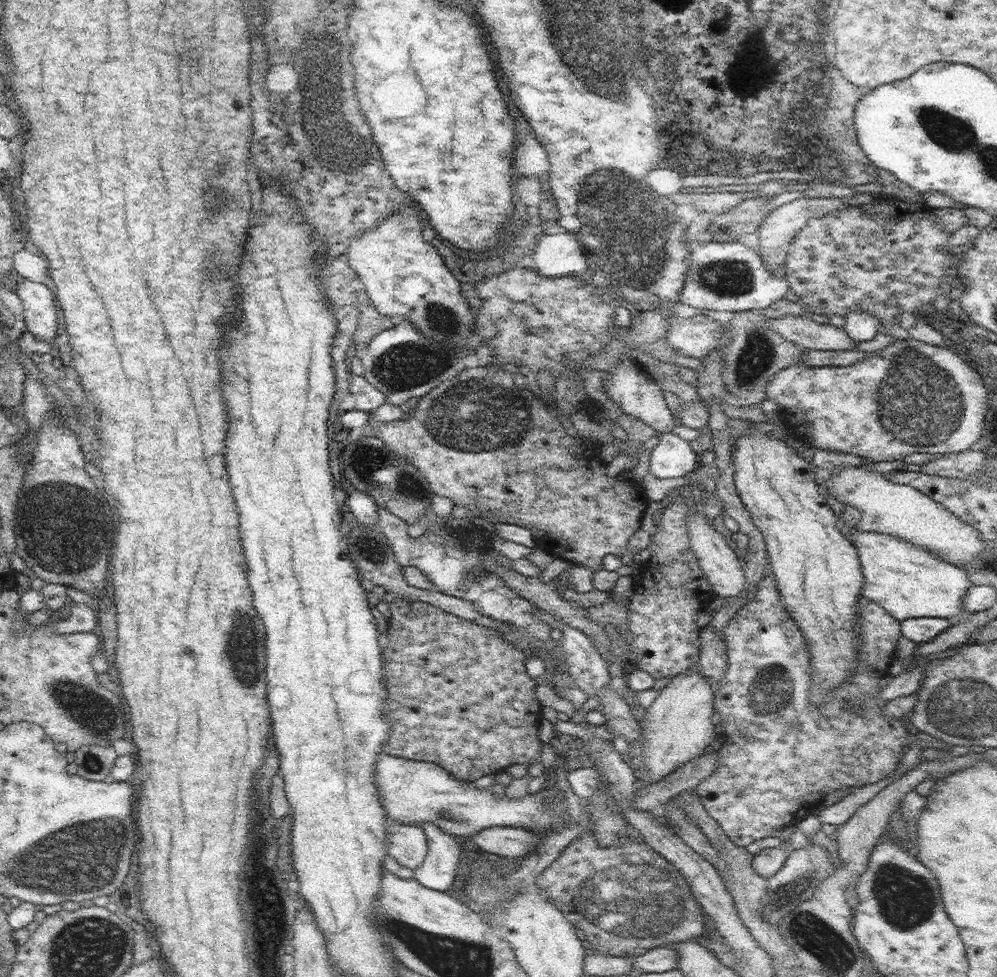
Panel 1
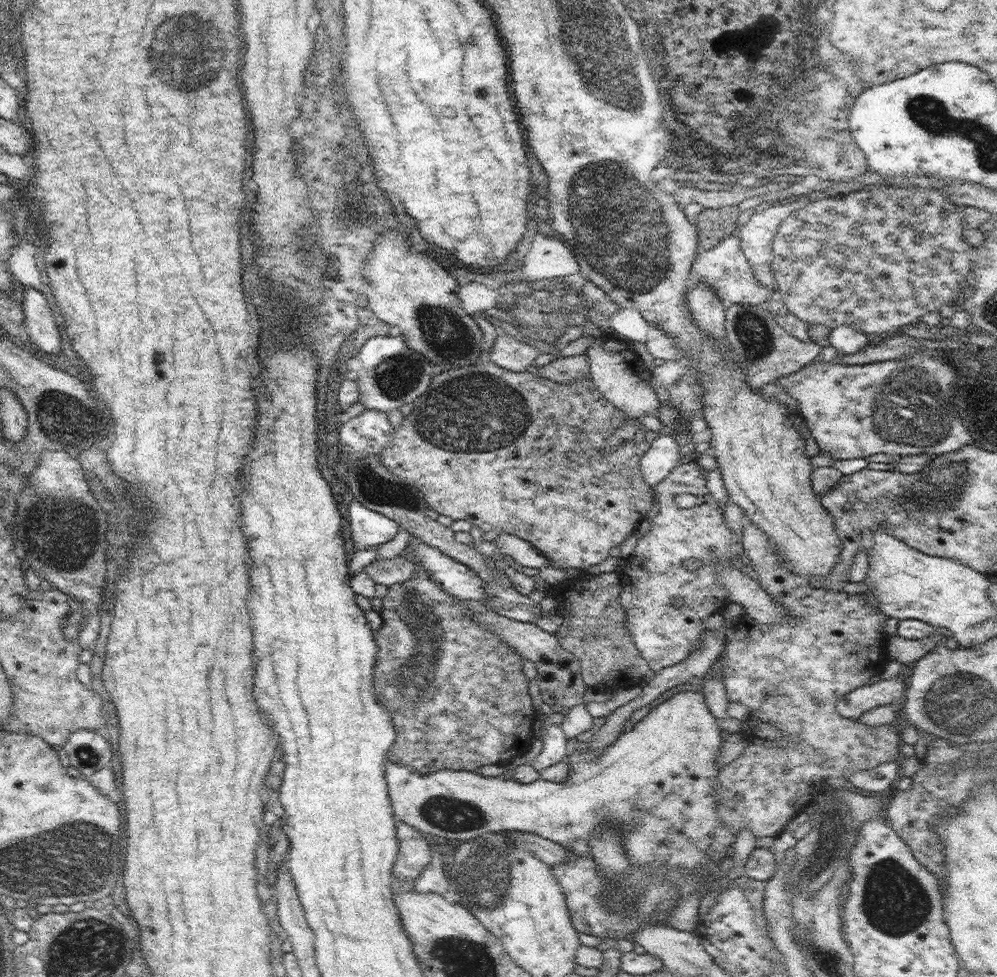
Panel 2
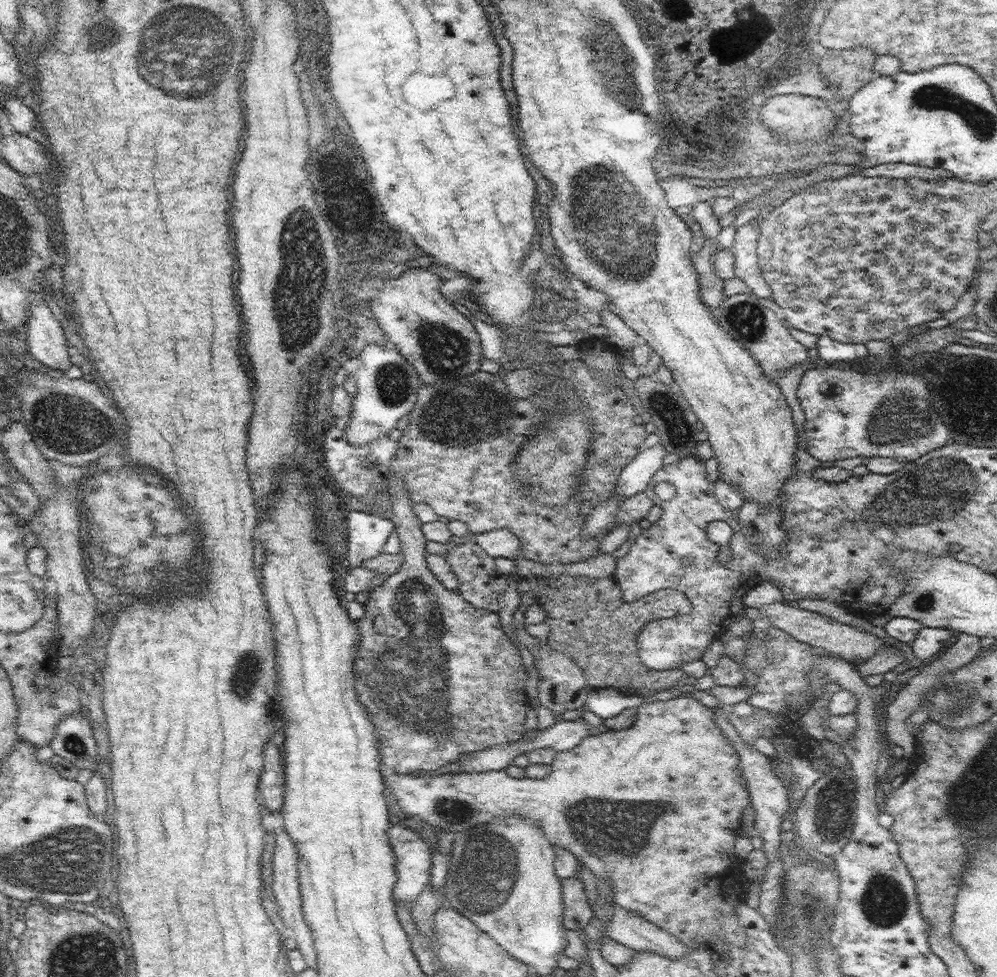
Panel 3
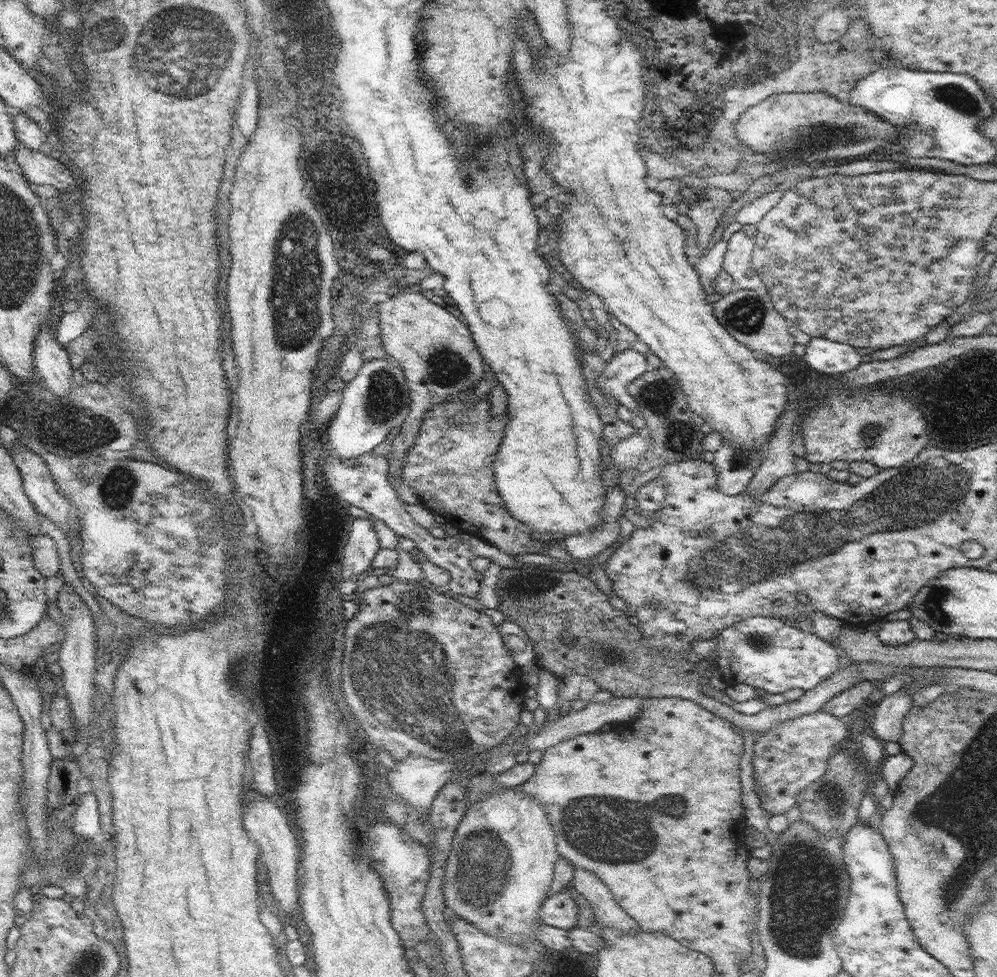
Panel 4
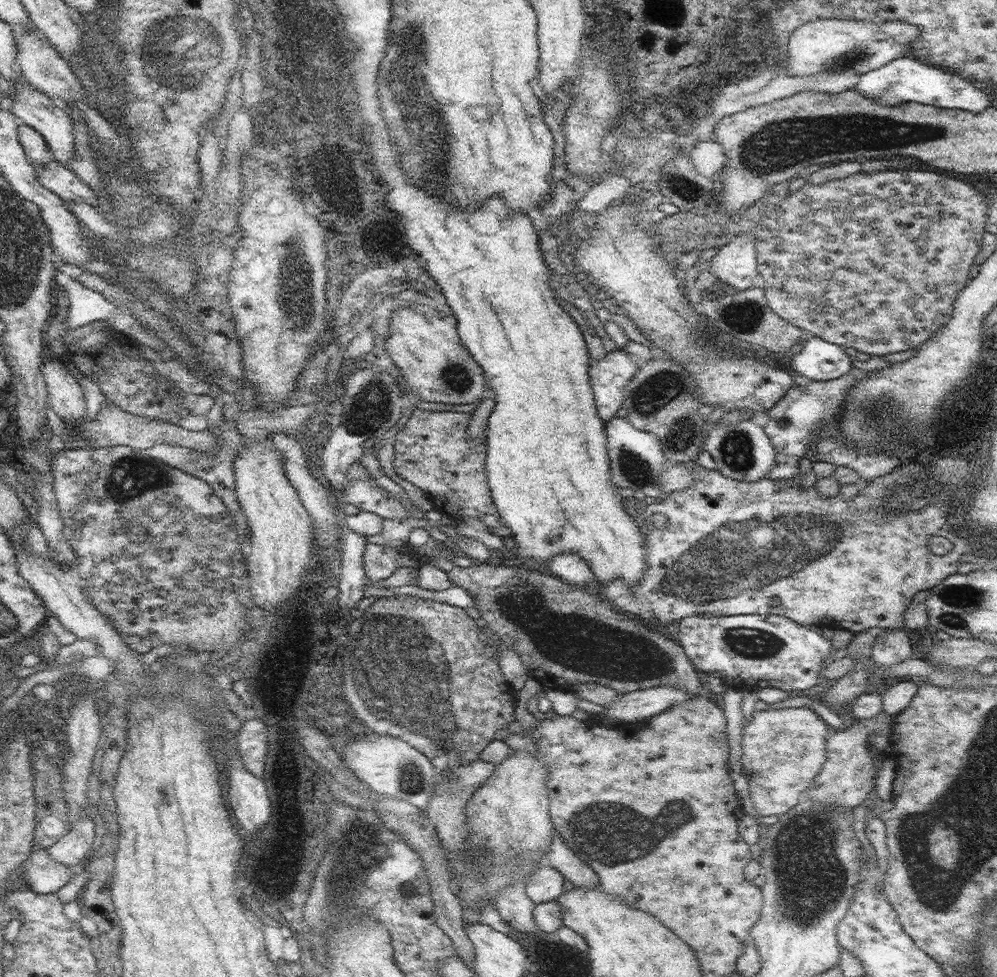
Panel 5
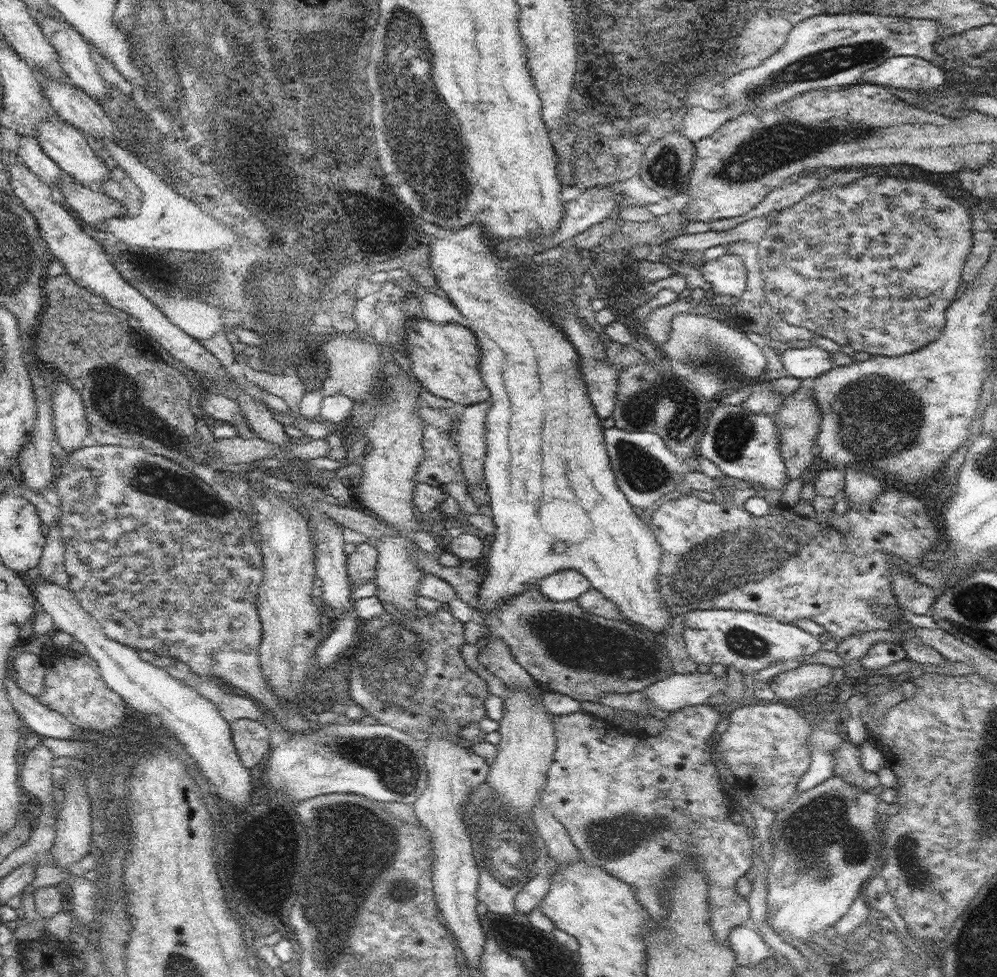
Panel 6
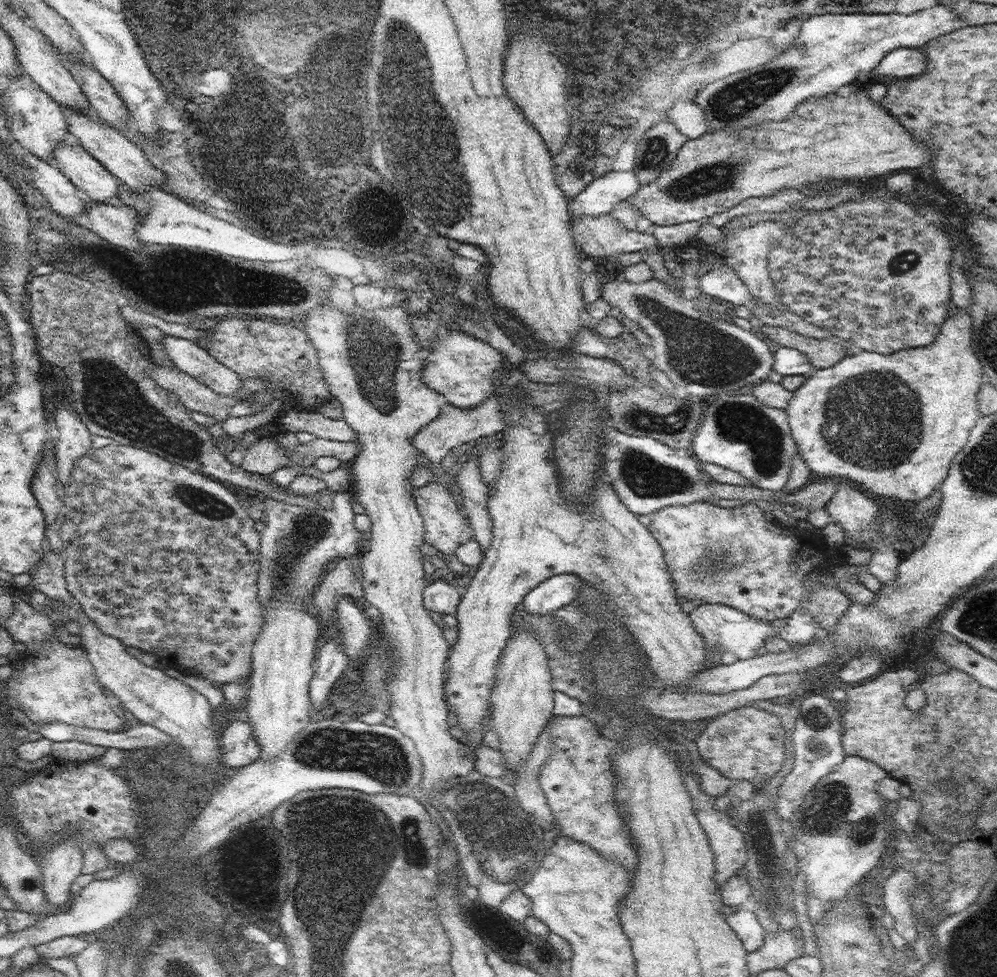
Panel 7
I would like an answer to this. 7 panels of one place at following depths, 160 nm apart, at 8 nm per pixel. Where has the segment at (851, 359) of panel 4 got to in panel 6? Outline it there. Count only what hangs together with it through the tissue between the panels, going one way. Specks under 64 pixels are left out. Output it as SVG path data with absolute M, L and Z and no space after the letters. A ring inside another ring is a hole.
M816 345L786 349L781 354L781 362L788 374L805 382L832 370L835 366L831 352Z

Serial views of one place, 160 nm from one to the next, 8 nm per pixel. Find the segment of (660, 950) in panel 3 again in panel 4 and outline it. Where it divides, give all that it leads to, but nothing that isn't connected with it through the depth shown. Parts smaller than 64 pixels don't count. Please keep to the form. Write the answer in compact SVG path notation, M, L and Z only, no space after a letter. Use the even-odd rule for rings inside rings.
M575 866L572 891L576 891L591 904L597 922L615 928L626 934L627 932L640 932L641 926L616 901L606 883L598 875Z

